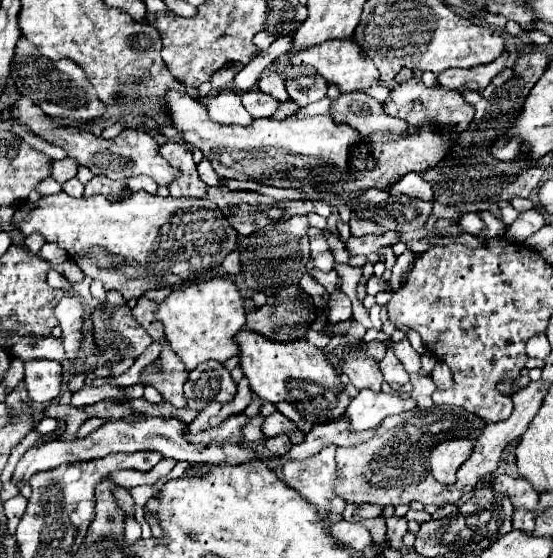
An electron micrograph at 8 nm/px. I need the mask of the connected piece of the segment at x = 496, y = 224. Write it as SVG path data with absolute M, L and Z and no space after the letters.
M483 212L481 218L485 220L485 230L481 232L483 238L495 238L495 236L505 236L507 226L503 224L501 218L497 218L493 212Z

